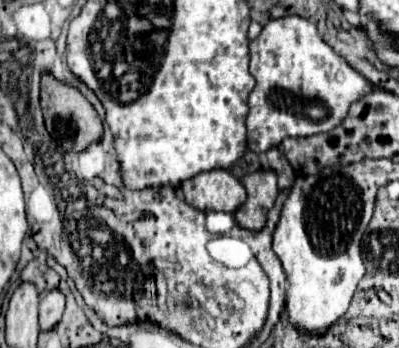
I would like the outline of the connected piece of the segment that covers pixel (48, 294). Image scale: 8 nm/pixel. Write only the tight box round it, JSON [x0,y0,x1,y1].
[39,288,65,330]

